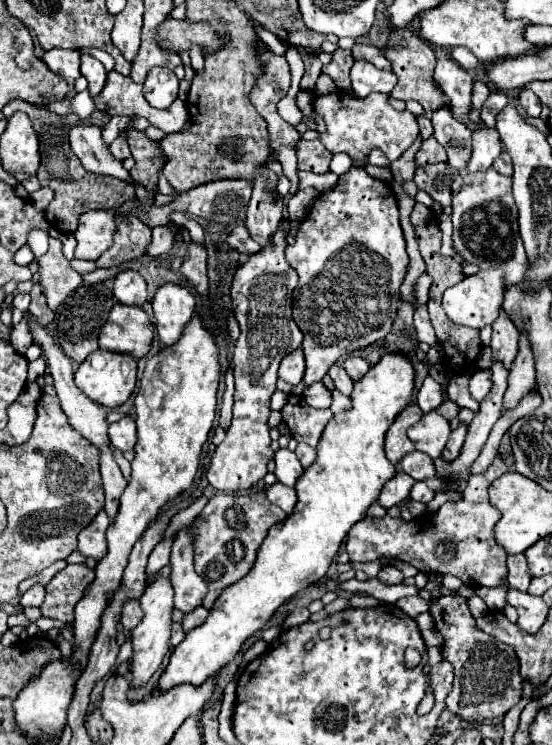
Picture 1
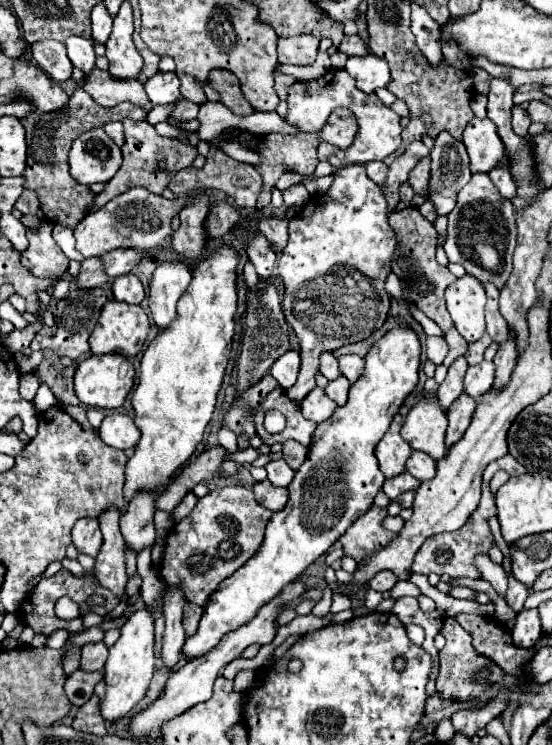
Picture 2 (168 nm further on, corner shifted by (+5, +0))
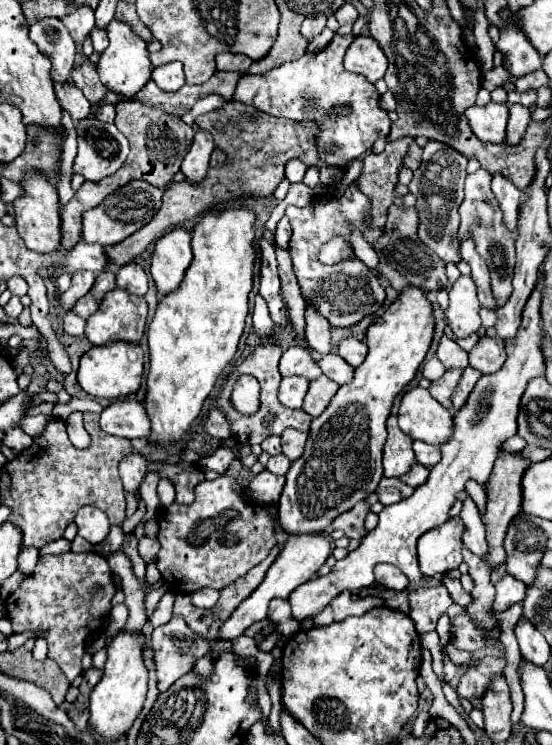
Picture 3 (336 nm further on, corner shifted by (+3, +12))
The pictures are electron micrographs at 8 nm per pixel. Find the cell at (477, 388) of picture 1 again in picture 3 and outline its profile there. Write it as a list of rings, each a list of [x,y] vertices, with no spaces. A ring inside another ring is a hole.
[[[483,336],[469,352],[469,366],[479,370],[481,374],[497,372],[497,368],[501,368],[503,362],[505,362],[505,346],[499,336],[495,338]]]

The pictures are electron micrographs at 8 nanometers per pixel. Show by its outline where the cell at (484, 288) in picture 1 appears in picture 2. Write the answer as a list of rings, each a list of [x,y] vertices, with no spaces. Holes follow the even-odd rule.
[[[465,274],[447,288],[445,300],[457,332],[467,340],[467,344],[477,342],[485,334],[483,308],[487,296],[483,284],[477,278]]]

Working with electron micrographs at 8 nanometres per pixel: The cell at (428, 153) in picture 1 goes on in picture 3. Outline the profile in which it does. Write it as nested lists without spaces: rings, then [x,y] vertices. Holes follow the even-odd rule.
[[[405,136],[393,144],[387,144],[381,154],[367,154],[363,158],[363,172],[357,178],[359,188],[373,200],[373,226],[385,226],[387,208],[395,200],[395,186],[399,182],[399,170],[409,144],[415,138]]]

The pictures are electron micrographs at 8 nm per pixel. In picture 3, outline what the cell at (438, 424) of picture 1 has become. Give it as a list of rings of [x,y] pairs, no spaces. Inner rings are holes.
[[[421,386],[403,394],[399,428],[413,440],[441,446],[453,436],[453,414]]]

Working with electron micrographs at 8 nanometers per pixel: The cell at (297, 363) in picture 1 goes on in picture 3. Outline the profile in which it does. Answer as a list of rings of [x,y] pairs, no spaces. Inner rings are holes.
[[[291,346],[283,352],[279,362],[279,372],[281,376],[305,376],[307,380],[315,380],[321,376],[321,368],[301,346]]]

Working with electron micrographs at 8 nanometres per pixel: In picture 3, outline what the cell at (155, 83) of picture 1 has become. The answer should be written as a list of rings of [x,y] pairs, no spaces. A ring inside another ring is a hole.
[[[169,62],[169,64],[153,68],[151,78],[165,92],[175,92],[175,90],[179,90],[185,84],[181,62]]]

